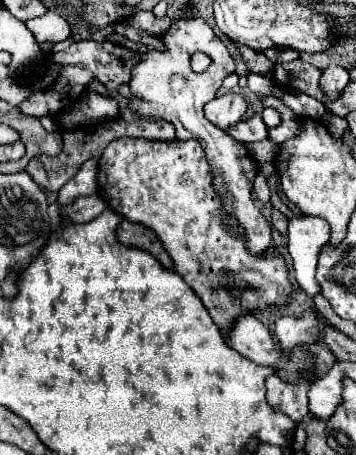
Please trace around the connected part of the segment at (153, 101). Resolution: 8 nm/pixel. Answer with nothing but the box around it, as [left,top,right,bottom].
[128,16,271,254]

